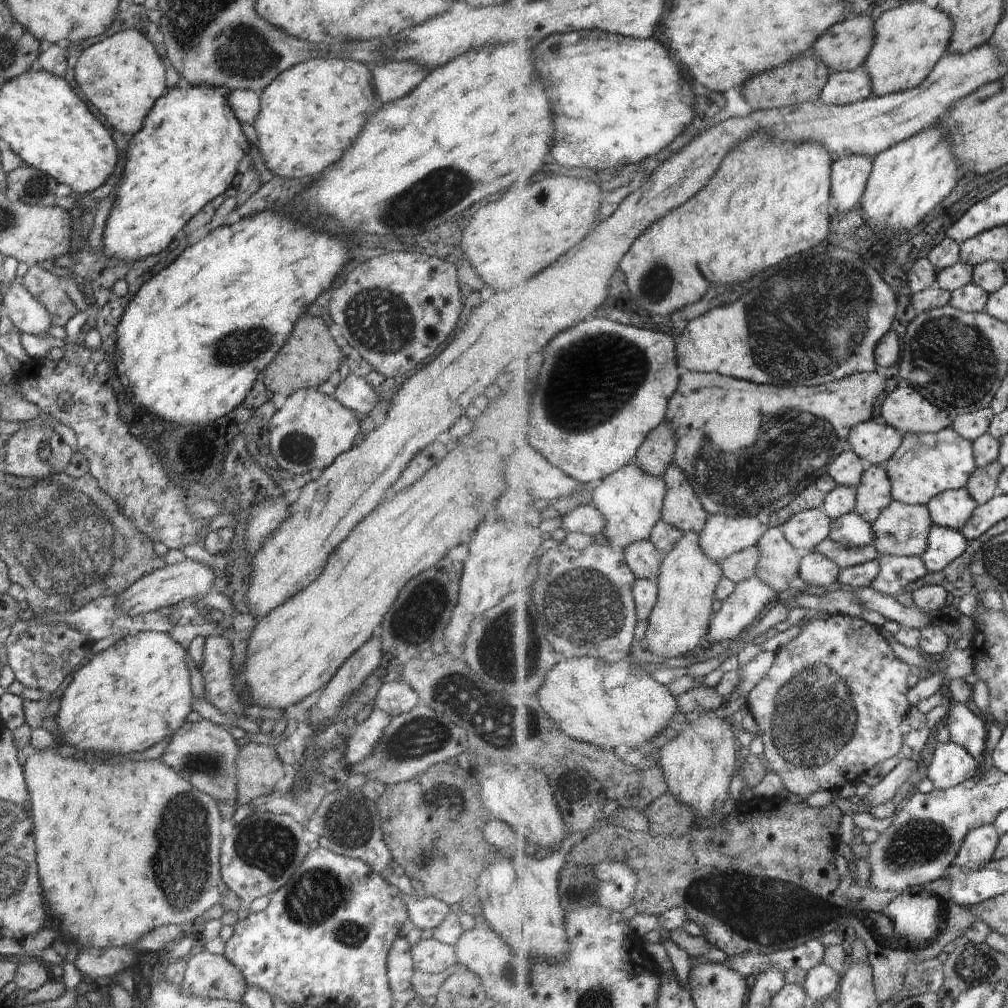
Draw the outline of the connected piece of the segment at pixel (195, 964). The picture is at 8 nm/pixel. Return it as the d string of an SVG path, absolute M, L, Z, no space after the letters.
M203 951L187 959L180 984L181 993L189 997L226 999L243 1002L247 982L242 973L224 955Z

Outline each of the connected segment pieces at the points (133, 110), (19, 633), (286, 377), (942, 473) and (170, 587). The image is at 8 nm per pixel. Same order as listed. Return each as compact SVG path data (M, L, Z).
M138 29L108 36L82 51L76 61L75 79L84 96L120 132L137 133L154 103L167 91L167 70L152 46Z
M16 621L5 642L8 666L16 680L26 689L38 689L49 696L62 686L64 679L72 675L82 665L94 645L80 631L70 629L66 623L37 623L36 621Z
M309 311L300 315L287 338L286 344L278 351L276 358L264 369L262 378L266 388L274 394L289 397L300 389L316 389L323 385L331 374L339 370L344 361L343 352L336 344L322 317L309 315Z
M950 427L940 433L908 433L905 435L901 449L888 461L887 470L893 482L895 500L909 505L922 506L928 505L934 497L947 490L966 487L978 467L974 442L963 437L954 427Z
M185 559L183 562L164 568L155 570L149 575L144 575L140 580L137 580L132 586L129 586L125 591L117 595L115 604L122 612L129 615L140 616L146 613L153 613L158 609L176 605L178 603L186 604L190 599L197 596L213 592L215 579L212 569L205 567L199 562Z

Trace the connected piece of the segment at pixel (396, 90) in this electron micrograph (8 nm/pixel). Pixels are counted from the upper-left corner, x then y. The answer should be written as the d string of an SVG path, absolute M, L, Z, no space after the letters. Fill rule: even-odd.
M388 61L374 65L370 70L375 91L384 104L410 94L432 71L426 65L412 61Z

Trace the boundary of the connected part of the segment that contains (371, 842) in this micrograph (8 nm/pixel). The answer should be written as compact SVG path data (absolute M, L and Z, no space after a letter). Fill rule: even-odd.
M342 788L327 794L304 828L313 844L331 850L337 855L361 860L375 873L386 874L393 864L389 848L382 838L377 804L363 797L361 788L353 791Z

